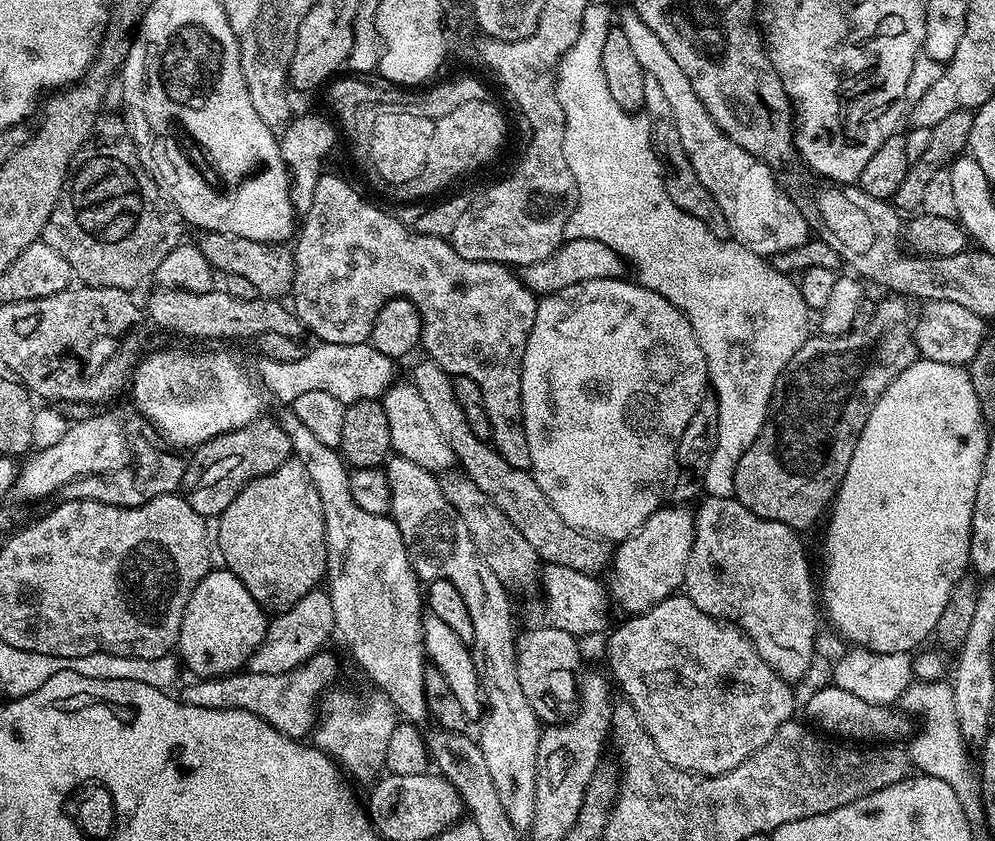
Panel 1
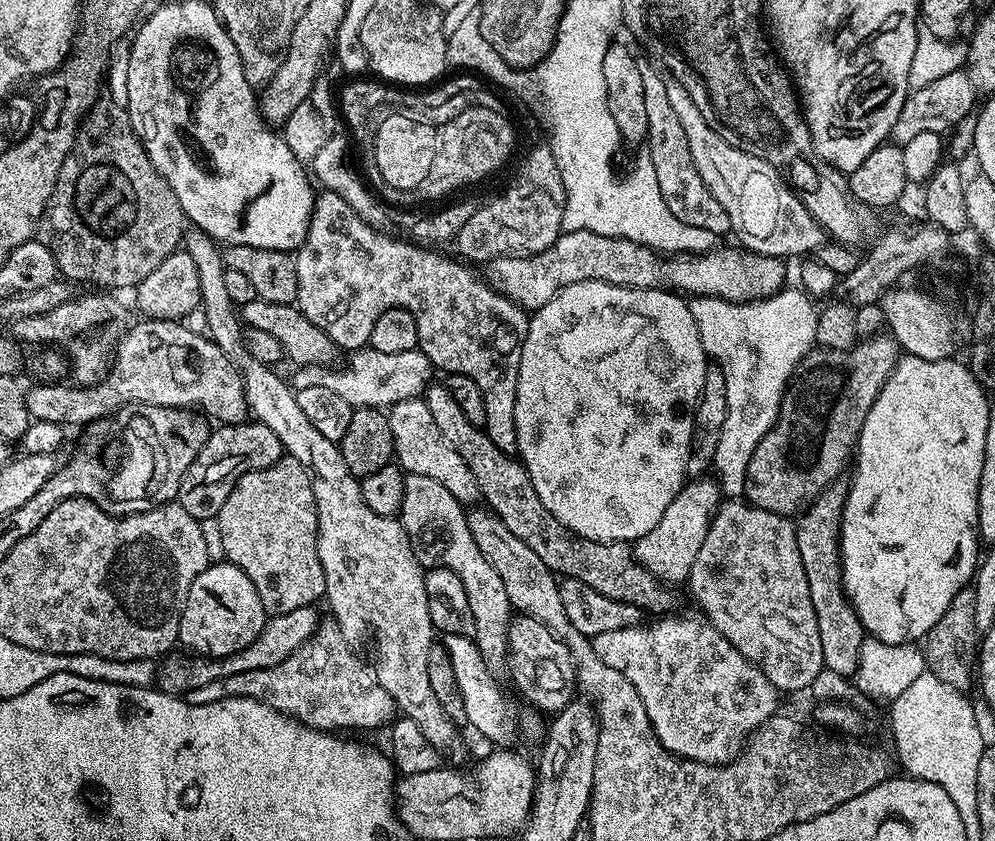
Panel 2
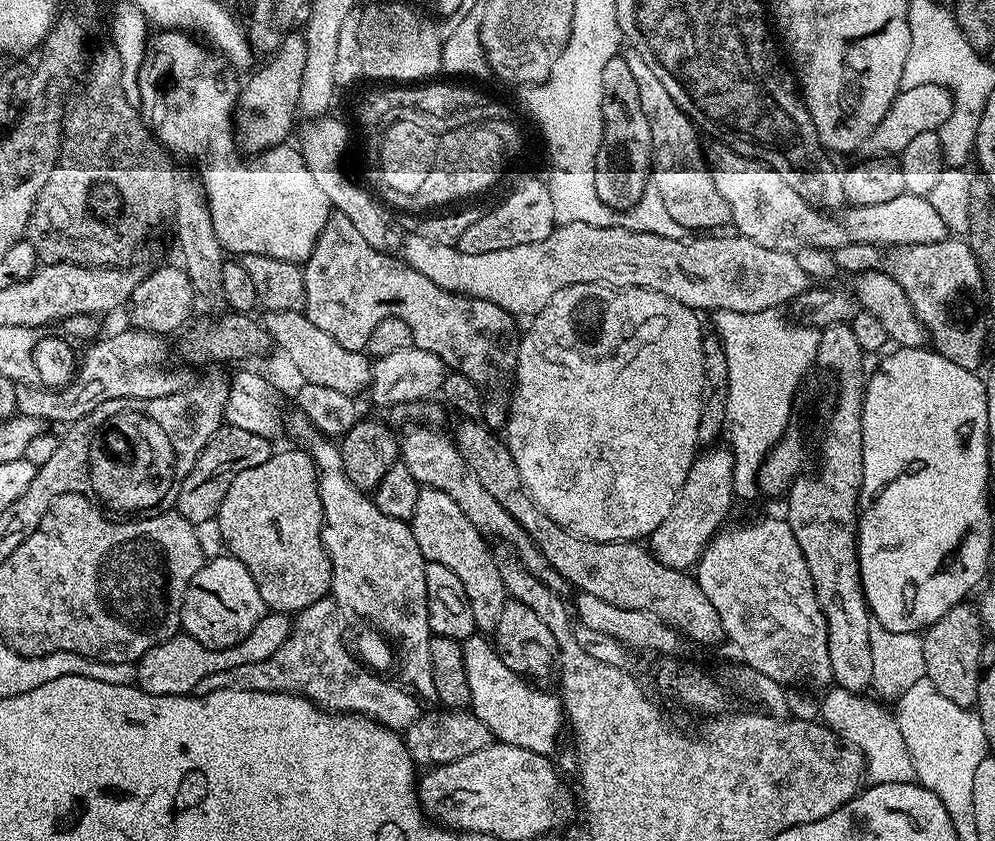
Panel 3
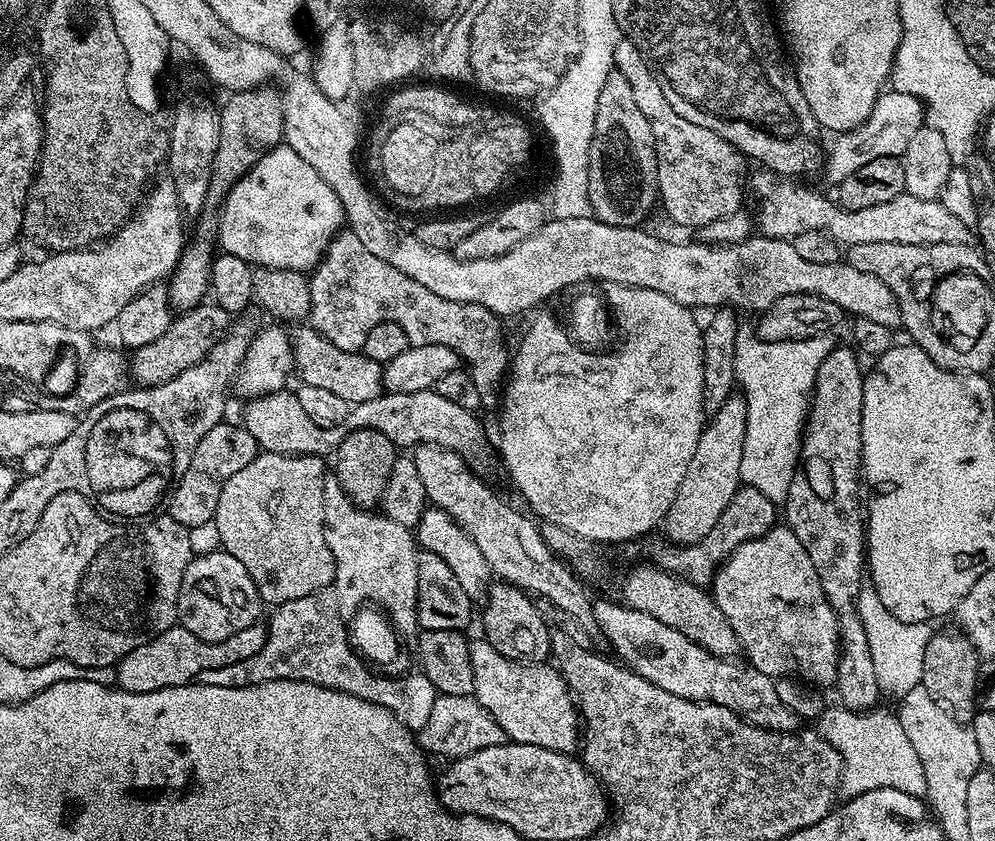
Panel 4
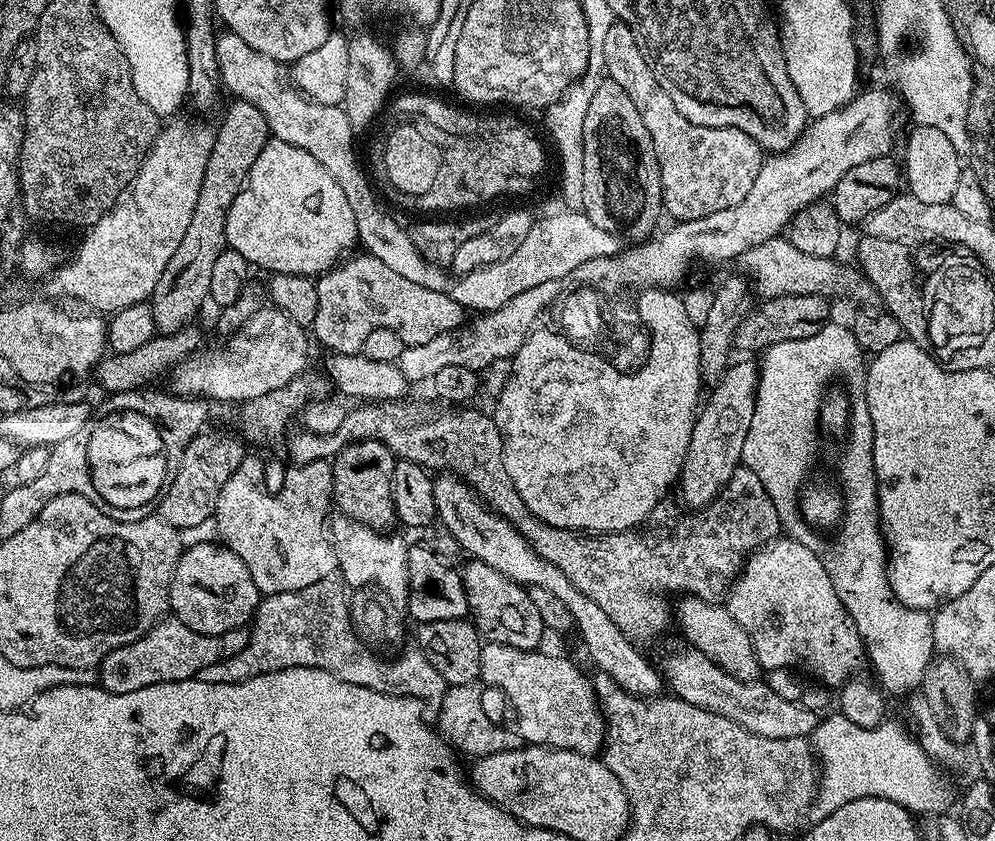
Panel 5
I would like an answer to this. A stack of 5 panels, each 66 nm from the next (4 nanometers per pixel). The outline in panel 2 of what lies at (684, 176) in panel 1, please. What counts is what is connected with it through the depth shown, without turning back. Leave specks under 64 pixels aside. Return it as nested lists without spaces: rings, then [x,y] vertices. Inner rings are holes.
[[[641,63],[640,69],[642,87],[646,90],[647,155],[654,166],[654,174],[658,174],[658,190],[662,190],[662,198],[666,198],[666,206],[670,206],[670,214],[674,214],[674,218],[686,222],[686,226],[710,230],[718,238],[724,238],[724,235],[727,237],[732,231],[730,218],[700,180],[698,170],[690,158],[690,146],[686,146],[686,134],[678,122],[678,114],[674,114],[674,109],[670,106],[666,94],[666,79],[656,73],[657,65],[652,64]]]

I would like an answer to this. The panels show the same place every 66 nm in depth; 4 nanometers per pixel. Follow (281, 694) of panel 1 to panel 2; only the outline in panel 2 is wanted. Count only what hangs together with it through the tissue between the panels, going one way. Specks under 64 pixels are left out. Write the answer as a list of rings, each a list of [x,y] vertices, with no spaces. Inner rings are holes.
[[[331,618],[319,621],[316,633],[286,662],[278,666],[270,666],[266,670],[246,670],[242,674],[230,674],[221,680],[206,682],[206,686],[198,686],[194,691],[187,693],[186,699],[189,704],[205,704],[206,702],[218,702],[222,698],[254,698],[282,714],[292,716],[301,724],[308,724],[311,728],[321,730],[344,730],[340,728],[380,728],[391,725],[397,719],[398,709],[394,698],[386,694],[382,682],[378,682],[376,670],[371,663],[359,660],[351,652],[349,641],[344,639],[340,627]]]

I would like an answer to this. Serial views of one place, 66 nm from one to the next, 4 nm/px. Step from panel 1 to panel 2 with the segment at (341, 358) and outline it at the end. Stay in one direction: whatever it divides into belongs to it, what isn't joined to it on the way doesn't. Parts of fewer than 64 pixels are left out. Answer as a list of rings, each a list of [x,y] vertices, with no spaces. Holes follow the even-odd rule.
[[[365,346],[353,351],[351,356],[352,361],[349,362],[348,368],[342,369],[341,372],[328,372],[332,370],[318,364],[297,367],[295,387],[299,389],[308,386],[324,386],[329,390],[334,390],[339,397],[352,404],[353,409],[388,410],[393,404],[403,400],[423,397],[424,389],[433,379],[433,366],[419,350],[406,354],[382,354],[378,350]]]

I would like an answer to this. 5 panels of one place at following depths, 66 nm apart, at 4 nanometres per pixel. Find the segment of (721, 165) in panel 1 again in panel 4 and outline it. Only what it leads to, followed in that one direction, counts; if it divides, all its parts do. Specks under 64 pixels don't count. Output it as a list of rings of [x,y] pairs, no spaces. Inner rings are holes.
[[[756,170],[760,172],[751,173],[750,184],[752,180],[752,188],[756,191],[756,196],[760,199],[760,224],[758,220],[758,228],[761,233],[765,236],[773,236],[775,240],[790,240],[793,241],[796,237],[803,234],[803,232],[823,232],[832,237],[837,244],[841,246],[847,246],[850,244],[857,244],[858,242],[902,242],[903,244],[963,244],[969,239],[969,229],[962,222],[958,222],[958,218],[954,218],[954,214],[950,214],[950,210],[946,210],[946,206],[942,206],[939,199],[927,200],[926,198],[914,198],[907,194],[894,198],[894,202],[882,202],[878,206],[870,206],[866,210],[846,210],[845,208],[837,206],[835,203],[832,204],[823,196],[820,192],[811,192],[808,188],[799,188],[799,183],[791,182],[789,179],[781,178],[774,172],[767,170]]]

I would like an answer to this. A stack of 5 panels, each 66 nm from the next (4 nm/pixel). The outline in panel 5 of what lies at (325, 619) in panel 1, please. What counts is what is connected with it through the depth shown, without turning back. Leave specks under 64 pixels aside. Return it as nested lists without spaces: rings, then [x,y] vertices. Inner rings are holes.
[[[165,618],[142,638],[106,654],[106,658],[98,666],[98,684],[114,694],[130,694],[130,690],[142,690],[146,686],[162,682],[191,680],[199,677],[206,666],[214,666],[226,658],[234,658],[238,650],[246,650],[247,641],[248,632],[244,628],[211,636],[198,634],[175,618]]]

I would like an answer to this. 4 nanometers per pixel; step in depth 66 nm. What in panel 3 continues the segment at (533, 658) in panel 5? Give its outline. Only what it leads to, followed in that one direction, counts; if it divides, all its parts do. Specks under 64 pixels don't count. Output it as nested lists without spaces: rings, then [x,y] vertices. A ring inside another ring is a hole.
[[[477,634],[462,643],[466,682],[470,682],[470,711],[492,731],[499,743],[522,746],[522,750],[534,750],[534,754],[551,757],[560,736],[560,727],[566,724],[559,695],[555,691],[543,692],[540,689],[543,687],[510,670],[487,635]]]

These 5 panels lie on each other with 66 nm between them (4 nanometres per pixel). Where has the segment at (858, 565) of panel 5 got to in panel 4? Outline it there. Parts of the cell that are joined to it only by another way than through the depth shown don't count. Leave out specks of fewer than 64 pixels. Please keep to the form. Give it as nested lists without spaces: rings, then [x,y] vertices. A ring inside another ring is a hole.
[[[871,586],[861,587],[860,596],[856,600],[856,612],[862,618],[862,626],[866,628],[866,642],[870,642],[870,658],[874,658],[874,674],[878,677],[881,693],[885,697],[899,698],[910,694],[910,690],[921,687],[922,666],[926,662],[926,650],[934,634],[933,629],[928,629],[931,627],[927,623],[907,624],[894,618],[894,614],[890,614],[890,610],[882,606],[882,602],[876,597],[875,588]]]

